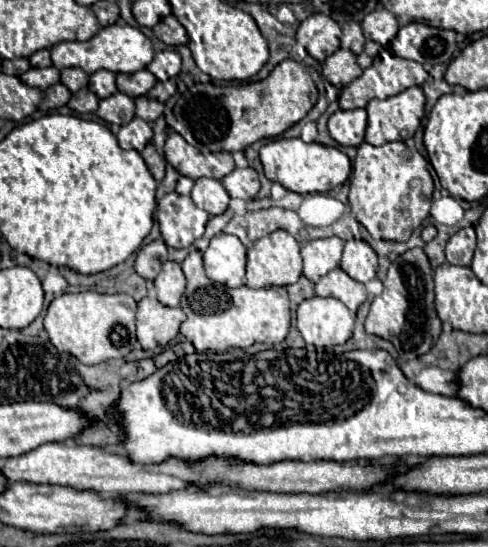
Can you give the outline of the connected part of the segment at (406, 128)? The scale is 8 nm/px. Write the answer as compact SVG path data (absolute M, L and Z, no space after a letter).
M419 86L407 88L385 100L371 100L367 104L369 124L365 132L365 142L381 146L395 140L413 138L415 130L421 126L425 114L425 94Z

